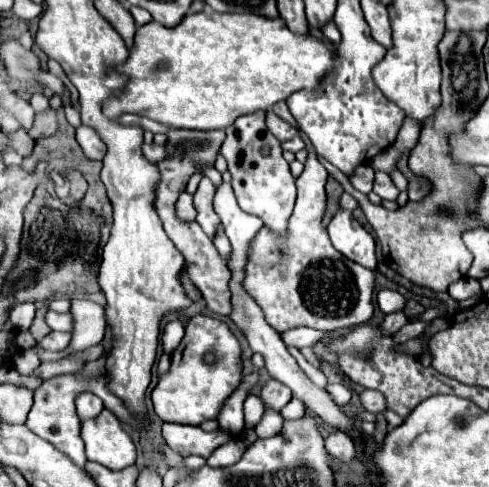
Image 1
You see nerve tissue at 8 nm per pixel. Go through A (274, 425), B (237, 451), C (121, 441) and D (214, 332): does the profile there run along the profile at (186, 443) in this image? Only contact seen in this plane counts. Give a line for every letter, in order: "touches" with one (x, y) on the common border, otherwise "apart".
A: apart
B: touches (220, 446)
C: apart
D: touches (181, 423)

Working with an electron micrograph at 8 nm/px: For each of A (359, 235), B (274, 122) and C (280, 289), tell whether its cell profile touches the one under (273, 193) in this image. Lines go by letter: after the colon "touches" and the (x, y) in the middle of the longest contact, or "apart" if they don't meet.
A: apart
B: touches (269, 129)
C: touches (291, 213)

